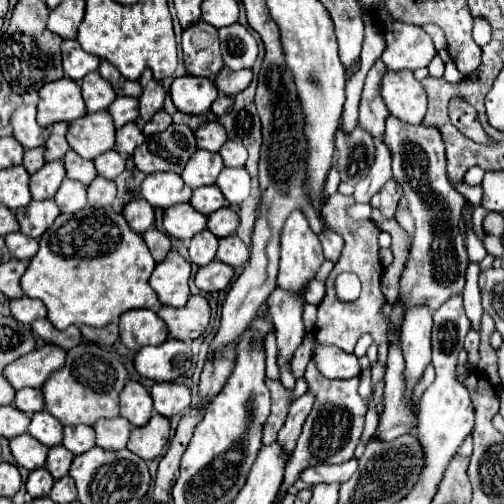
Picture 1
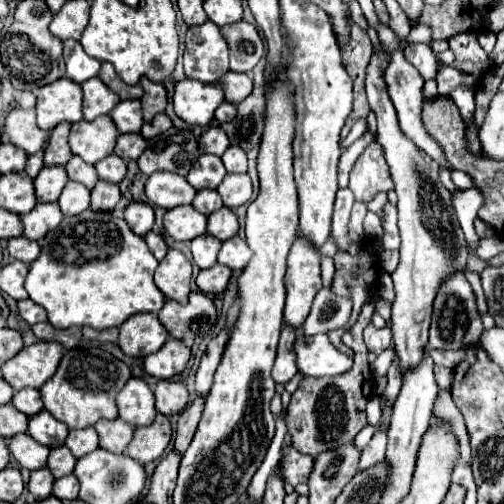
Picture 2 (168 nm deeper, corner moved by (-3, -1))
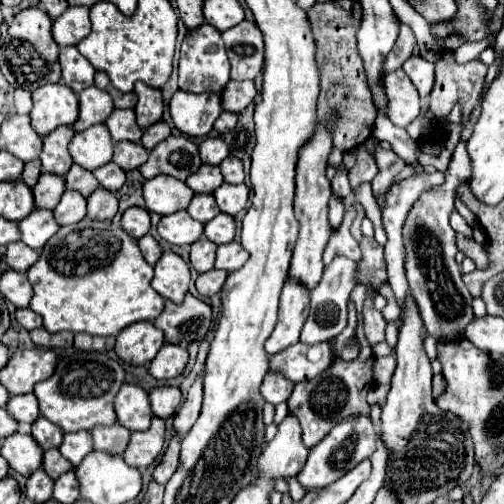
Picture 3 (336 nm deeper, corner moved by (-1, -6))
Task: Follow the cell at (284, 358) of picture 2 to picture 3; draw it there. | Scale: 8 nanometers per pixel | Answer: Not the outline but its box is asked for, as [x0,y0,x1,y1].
[260,373,294,405]

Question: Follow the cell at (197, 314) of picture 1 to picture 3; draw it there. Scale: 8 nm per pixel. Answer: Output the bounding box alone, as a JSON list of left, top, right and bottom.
[154,293,212,347]

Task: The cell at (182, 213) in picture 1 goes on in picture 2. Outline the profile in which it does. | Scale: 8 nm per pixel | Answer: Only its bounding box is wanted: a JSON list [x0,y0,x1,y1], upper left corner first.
[164,206,206,242]

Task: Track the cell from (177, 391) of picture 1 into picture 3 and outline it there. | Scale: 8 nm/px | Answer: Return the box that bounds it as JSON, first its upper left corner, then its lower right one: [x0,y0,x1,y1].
[150,385,182,419]

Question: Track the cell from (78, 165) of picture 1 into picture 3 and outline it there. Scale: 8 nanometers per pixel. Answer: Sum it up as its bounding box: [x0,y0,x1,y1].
[64,165,98,197]

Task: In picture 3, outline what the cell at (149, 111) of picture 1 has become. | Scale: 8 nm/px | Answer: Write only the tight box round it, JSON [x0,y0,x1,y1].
[134,81,164,129]

